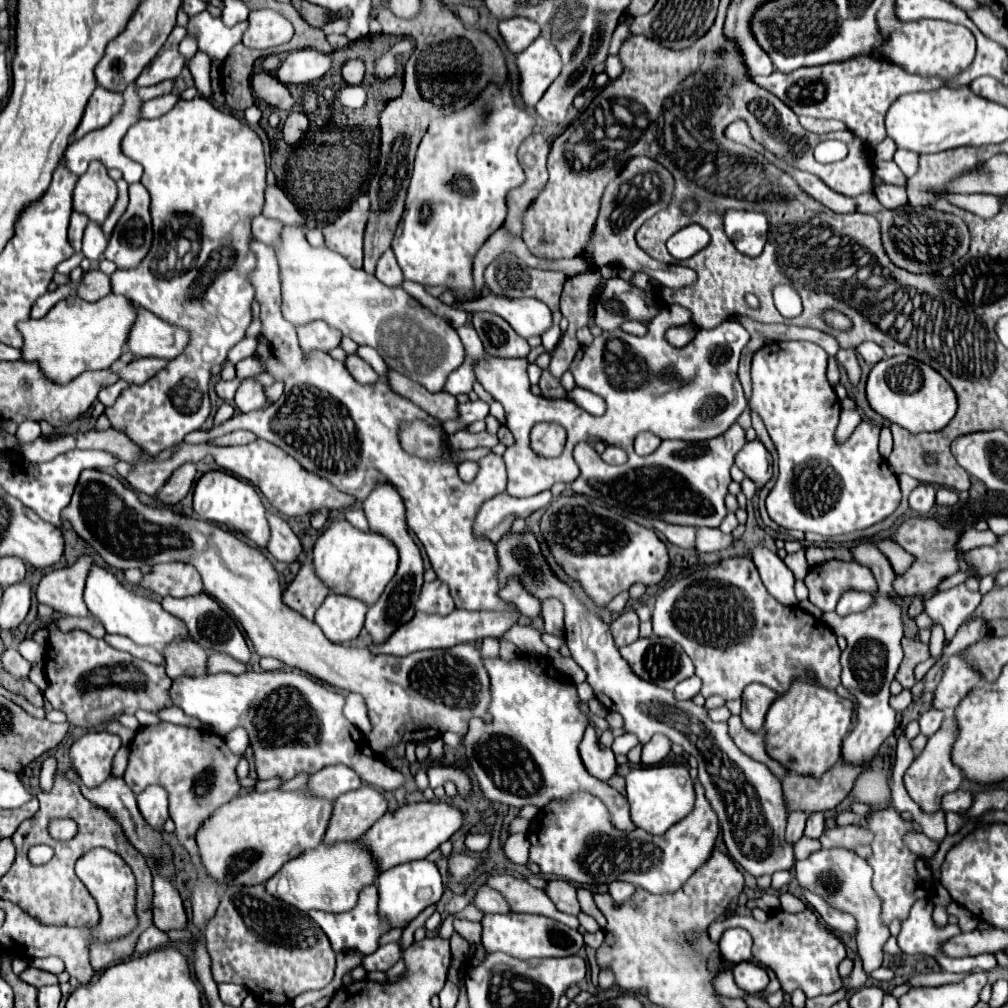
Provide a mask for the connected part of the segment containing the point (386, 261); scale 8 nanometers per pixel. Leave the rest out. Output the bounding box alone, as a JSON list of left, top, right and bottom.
[376,250,404,286]

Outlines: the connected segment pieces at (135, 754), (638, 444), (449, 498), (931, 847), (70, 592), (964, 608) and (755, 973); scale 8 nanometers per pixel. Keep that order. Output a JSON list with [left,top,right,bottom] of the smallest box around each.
[[124,722,242,878],[634,432,660,456],[184,240,510,612],[904,833,940,860],[34,554,92,616],[924,584,980,640],[732,962,768,994]]

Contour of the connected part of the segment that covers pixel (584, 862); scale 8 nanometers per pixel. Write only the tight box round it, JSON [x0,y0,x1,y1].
[528,780,720,894]

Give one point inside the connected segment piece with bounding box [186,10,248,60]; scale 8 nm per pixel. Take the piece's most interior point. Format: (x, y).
(215, 38)

